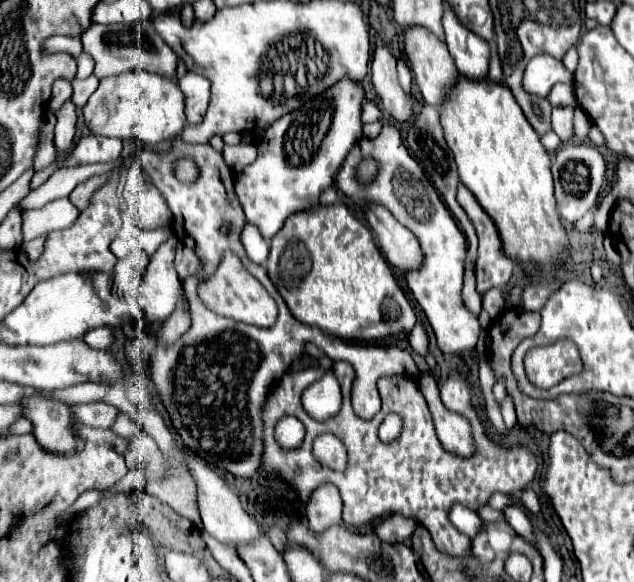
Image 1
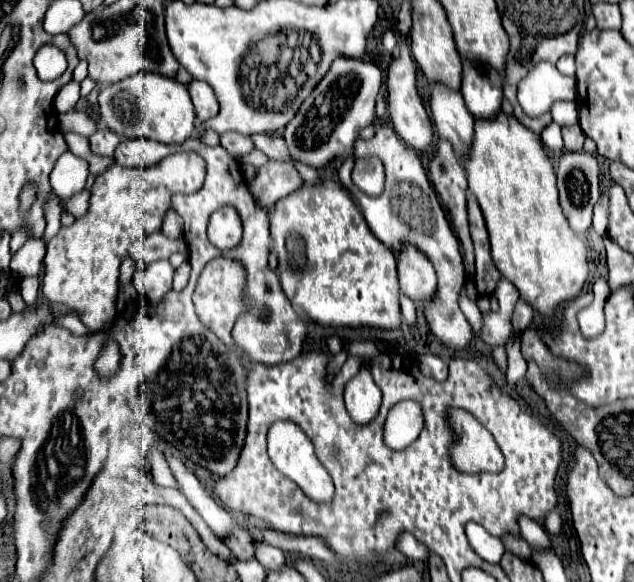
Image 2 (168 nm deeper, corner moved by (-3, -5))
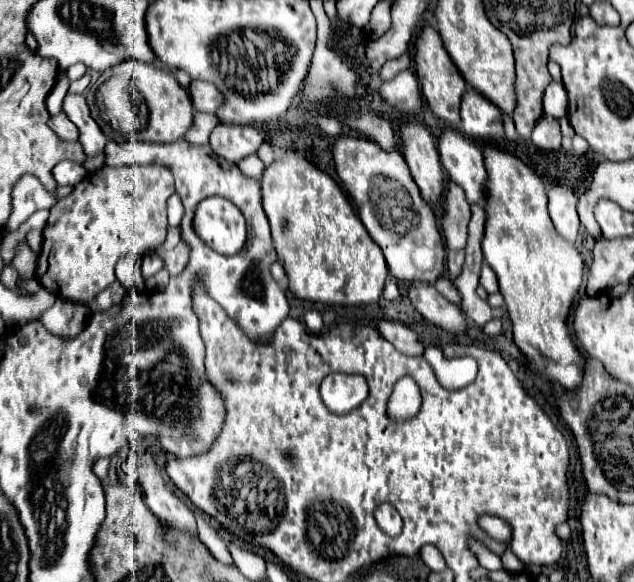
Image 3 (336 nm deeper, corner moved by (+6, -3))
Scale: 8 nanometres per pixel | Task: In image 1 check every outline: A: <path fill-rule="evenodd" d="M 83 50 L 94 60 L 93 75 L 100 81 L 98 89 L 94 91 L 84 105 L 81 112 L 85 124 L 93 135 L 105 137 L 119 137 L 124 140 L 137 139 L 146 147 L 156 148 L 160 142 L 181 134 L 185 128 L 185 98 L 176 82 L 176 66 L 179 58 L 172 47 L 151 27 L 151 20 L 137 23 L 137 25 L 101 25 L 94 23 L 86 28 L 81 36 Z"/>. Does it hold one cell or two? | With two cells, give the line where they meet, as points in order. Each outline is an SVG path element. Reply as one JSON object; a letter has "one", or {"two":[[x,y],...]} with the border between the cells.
{"A":{"two":[[100,80],[105,76],[118,74],[134,68],[148,70],[175,80]]}}

